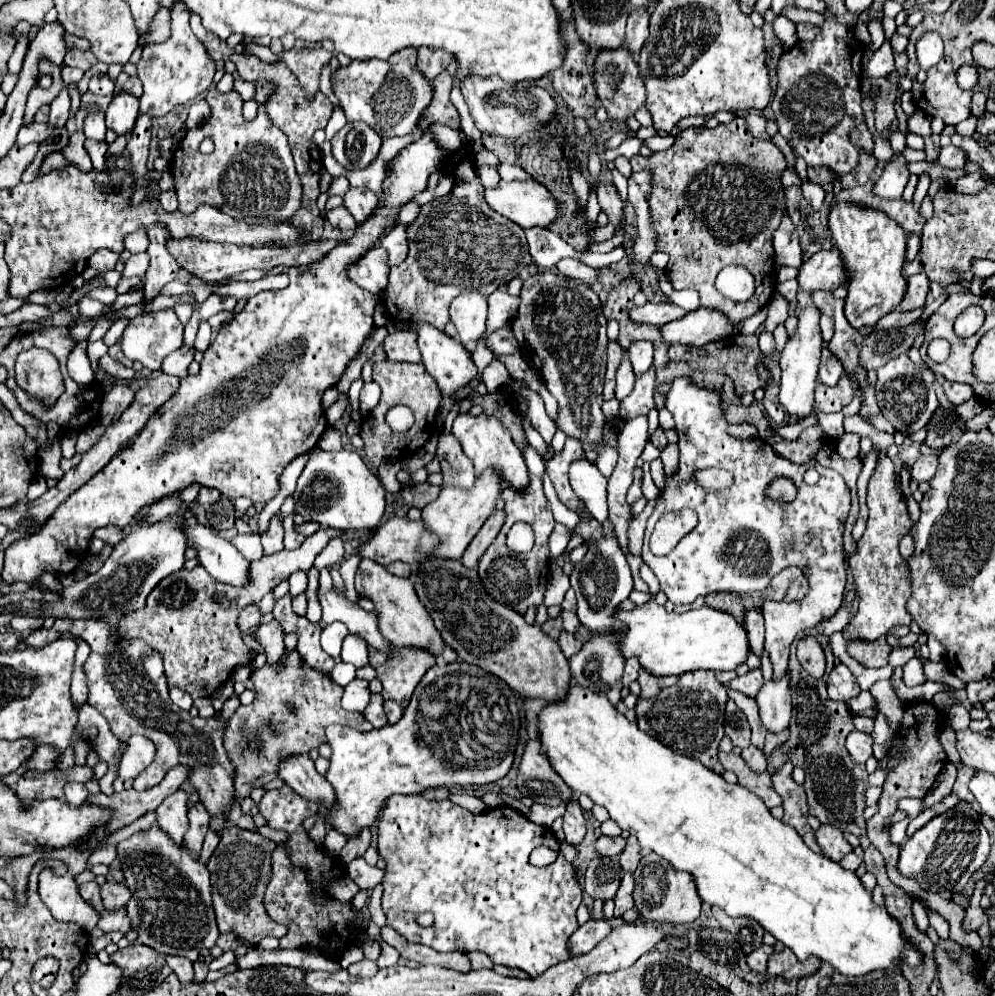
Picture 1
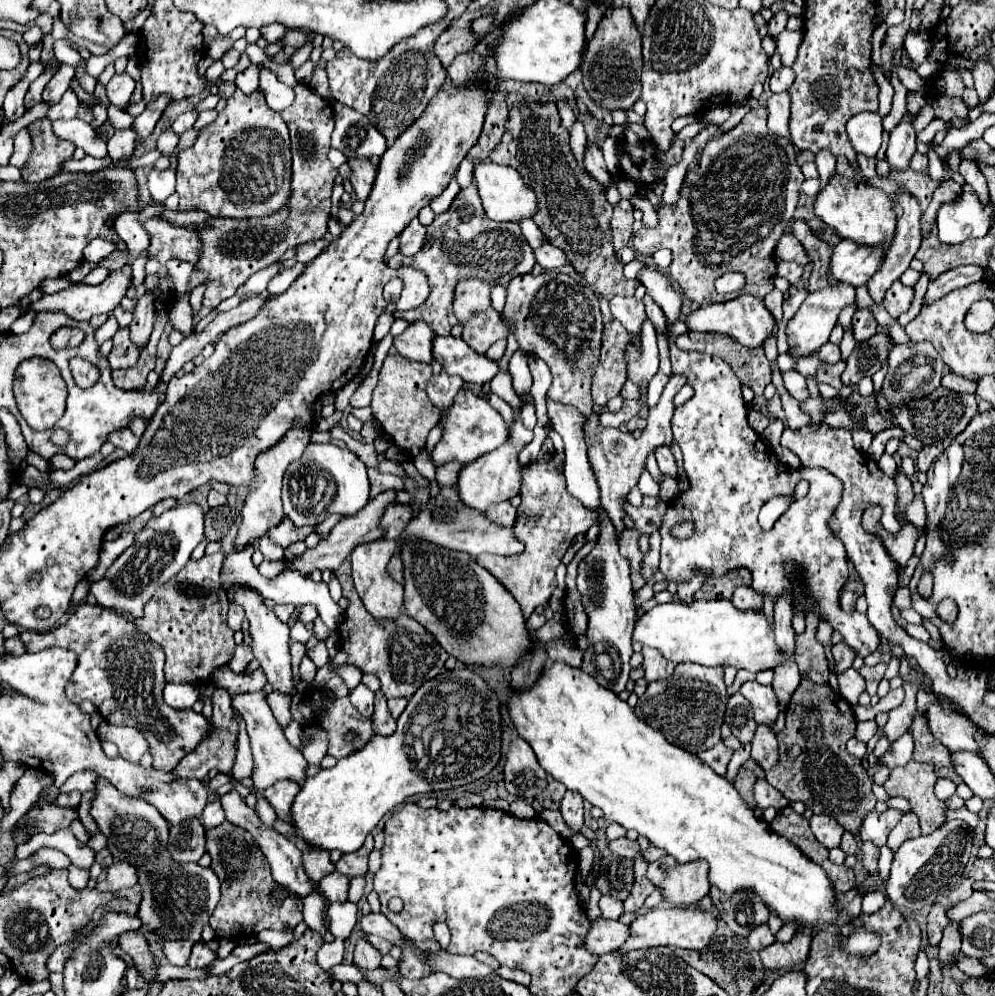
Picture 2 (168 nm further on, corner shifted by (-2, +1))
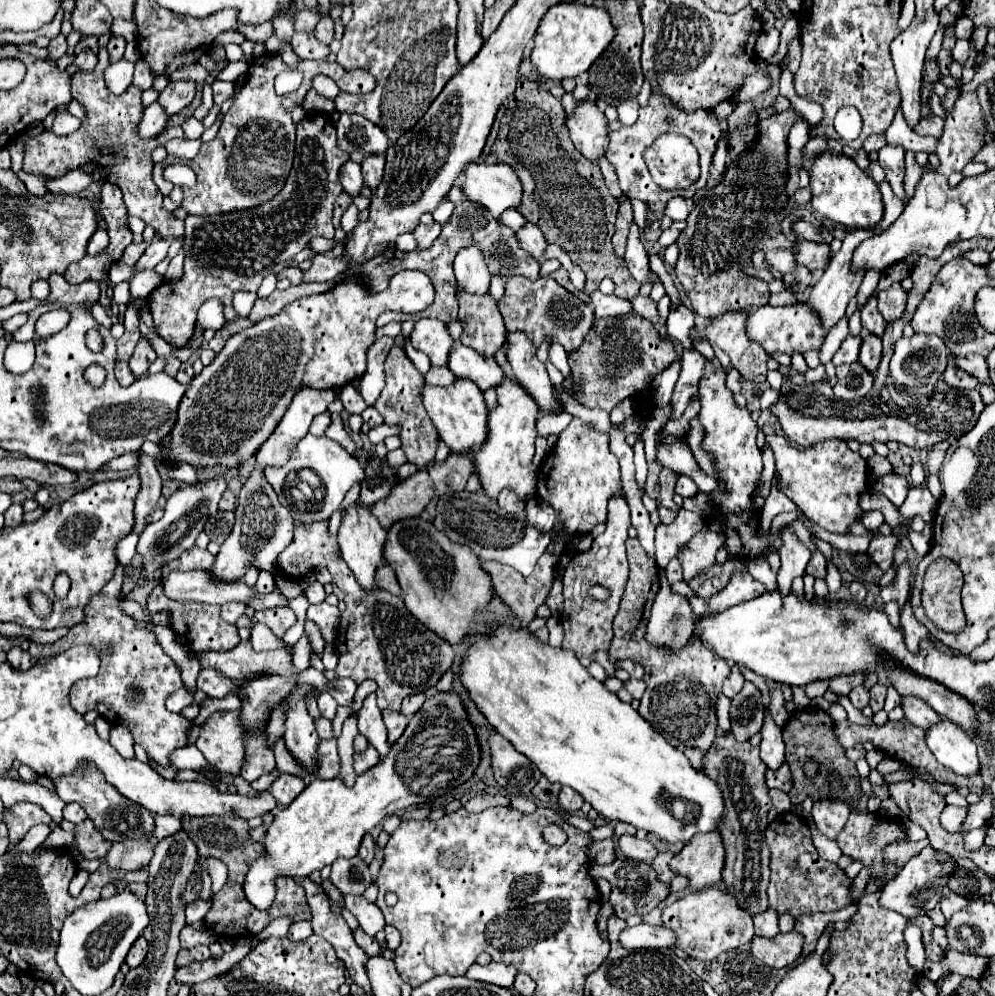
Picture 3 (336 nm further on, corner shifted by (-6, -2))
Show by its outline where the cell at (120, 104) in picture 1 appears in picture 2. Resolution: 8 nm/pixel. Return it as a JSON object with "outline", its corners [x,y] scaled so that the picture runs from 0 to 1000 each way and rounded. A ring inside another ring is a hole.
{"outline":[[[116,74],[108,84],[108,96],[114,106],[126,110],[136,90],[136,80],[130,74]]]}

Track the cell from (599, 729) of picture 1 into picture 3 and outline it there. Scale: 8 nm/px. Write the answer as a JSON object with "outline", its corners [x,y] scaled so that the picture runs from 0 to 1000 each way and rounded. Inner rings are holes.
{"outline":[[[502,626],[491,634],[491,636],[471,636],[471,640],[475,640],[475,646],[471,648],[471,654],[467,656],[465,664],[463,664],[463,670],[461,670],[461,684],[463,688],[467,690],[467,694],[471,696],[471,702],[479,708],[479,712],[487,718],[489,726],[499,734],[504,736],[510,744],[514,744],[514,748],[530,758],[530,762],[534,762],[540,772],[554,784],[554,786],[562,786],[562,788],[572,788],[576,790],[598,814],[602,814],[606,820],[614,822],[614,824],[628,824],[628,826],[634,826],[638,828],[640,832],[648,832],[652,836],[658,836],[662,838],[664,842],[672,844],[672,846],[690,846],[698,836],[703,834],[719,834],[721,832],[721,826],[727,818],[727,800],[725,800],[725,792],[721,790],[719,784],[715,784],[707,774],[701,774],[692,768],[690,760],[680,754],[678,750],[674,750],[660,734],[656,734],[656,730],[644,722],[644,718],[630,706],[622,704],[622,700],[614,694],[610,694],[606,690],[606,686],[602,686],[600,682],[596,682],[592,678],[592,674],[582,666],[582,662],[574,656],[574,654],[568,654],[568,652],[562,652],[562,650],[554,650],[552,646],[546,646],[542,640],[530,636],[528,632],[524,630],[518,630],[514,626]]]}

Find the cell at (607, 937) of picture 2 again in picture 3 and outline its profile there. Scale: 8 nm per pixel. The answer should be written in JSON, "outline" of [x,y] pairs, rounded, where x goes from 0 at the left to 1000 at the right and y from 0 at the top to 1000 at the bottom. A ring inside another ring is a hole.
{"outline":[[[644,927],[640,931],[630,931],[624,937],[624,949],[628,953],[674,953],[680,949],[680,943],[678,937],[670,931],[656,931]]]}

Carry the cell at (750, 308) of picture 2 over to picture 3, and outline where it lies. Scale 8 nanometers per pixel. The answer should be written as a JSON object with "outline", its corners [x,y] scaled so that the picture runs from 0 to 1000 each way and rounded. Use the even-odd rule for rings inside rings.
{"outline":[[[807,302],[799,306],[789,306],[789,308],[761,308],[751,312],[751,334],[753,340],[761,342],[763,346],[769,348],[769,352],[775,356],[779,352],[783,354],[811,354],[811,352],[823,352],[827,346],[827,340],[831,338],[831,332],[827,334],[827,324],[823,324],[823,316],[815,312],[815,308],[809,308]]]}

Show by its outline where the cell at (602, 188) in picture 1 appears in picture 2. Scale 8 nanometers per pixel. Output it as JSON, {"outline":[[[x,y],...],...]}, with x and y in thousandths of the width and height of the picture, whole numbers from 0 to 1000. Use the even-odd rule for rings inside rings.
{"outline":[[[590,145],[590,153],[588,153],[588,169],[590,173],[602,181],[608,189],[612,189],[614,185],[614,175],[610,173],[608,169],[608,161],[606,161],[606,155],[602,151],[600,145]]]}

